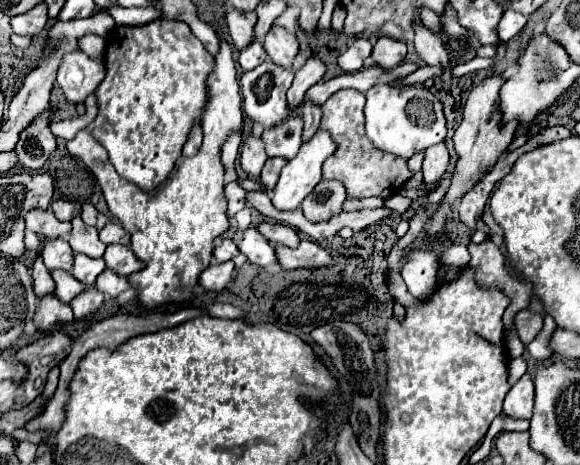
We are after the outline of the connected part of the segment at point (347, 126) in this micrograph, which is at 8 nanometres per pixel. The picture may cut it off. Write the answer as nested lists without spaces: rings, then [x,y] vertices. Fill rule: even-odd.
[[[338,90],[334,92],[320,108],[322,108],[322,128],[330,132],[336,140],[336,152],[324,162],[322,178],[324,180],[340,180],[346,186],[346,192],[354,200],[362,200],[368,196],[380,196],[384,190],[396,194],[404,182],[412,176],[406,166],[406,160],[376,150],[366,134],[364,134],[364,94],[358,90]]]

